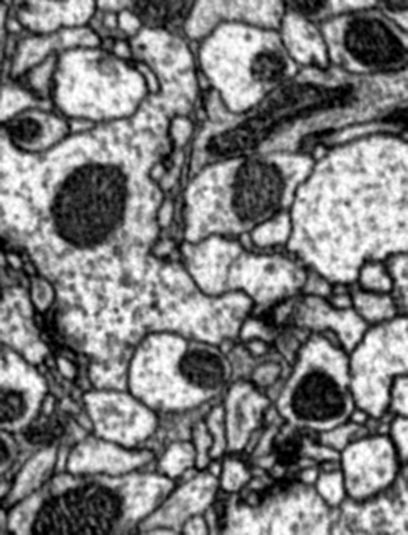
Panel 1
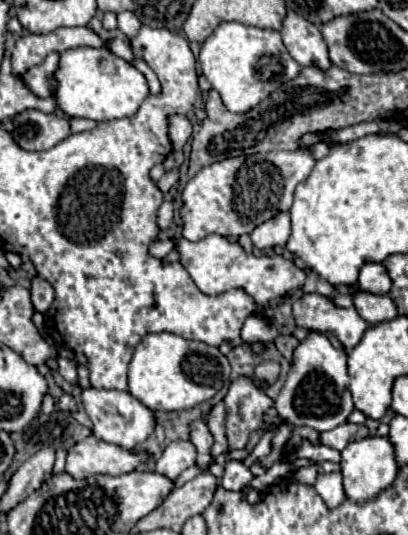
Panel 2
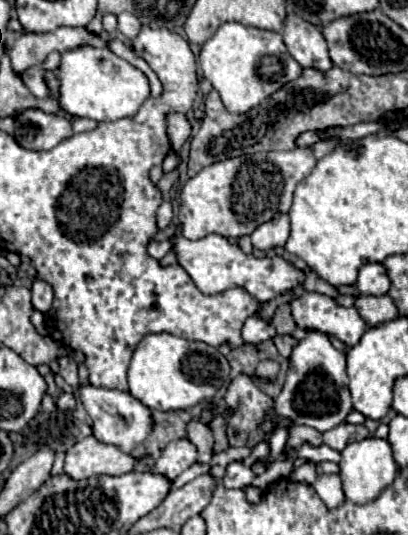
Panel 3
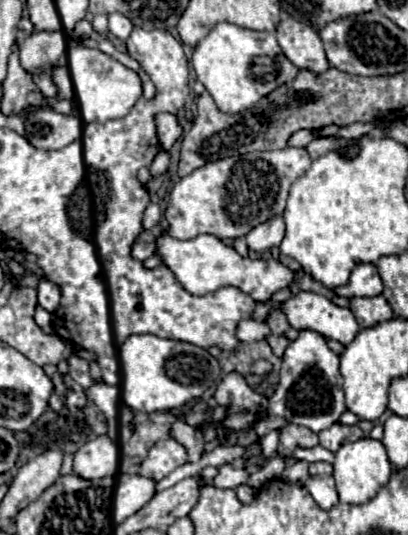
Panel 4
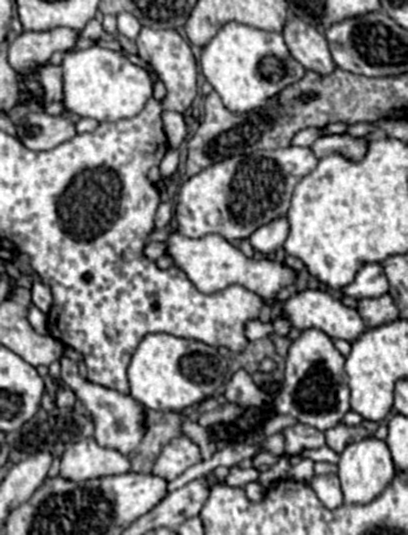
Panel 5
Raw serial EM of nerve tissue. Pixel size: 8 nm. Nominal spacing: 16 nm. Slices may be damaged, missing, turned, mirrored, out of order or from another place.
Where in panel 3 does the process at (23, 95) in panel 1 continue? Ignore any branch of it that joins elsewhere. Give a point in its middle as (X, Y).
(11, 96)

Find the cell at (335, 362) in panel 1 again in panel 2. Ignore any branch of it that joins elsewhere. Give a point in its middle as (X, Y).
(317, 395)

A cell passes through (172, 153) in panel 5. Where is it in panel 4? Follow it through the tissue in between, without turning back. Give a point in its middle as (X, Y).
(160, 164)

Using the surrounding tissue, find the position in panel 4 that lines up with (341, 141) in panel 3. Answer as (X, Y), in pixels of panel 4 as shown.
(335, 141)

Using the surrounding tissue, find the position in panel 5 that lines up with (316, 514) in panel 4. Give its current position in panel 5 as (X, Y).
(322, 514)

